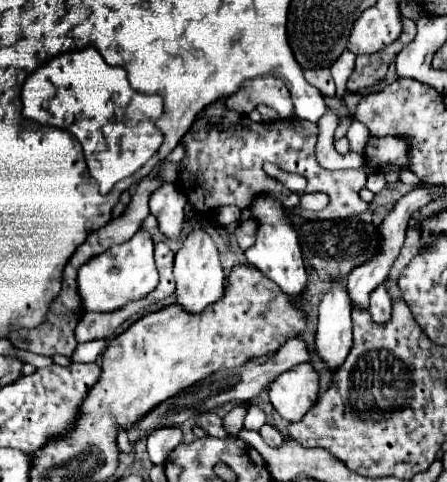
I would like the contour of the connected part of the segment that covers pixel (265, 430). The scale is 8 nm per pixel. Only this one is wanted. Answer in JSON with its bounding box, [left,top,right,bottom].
[259,424,284,447]

